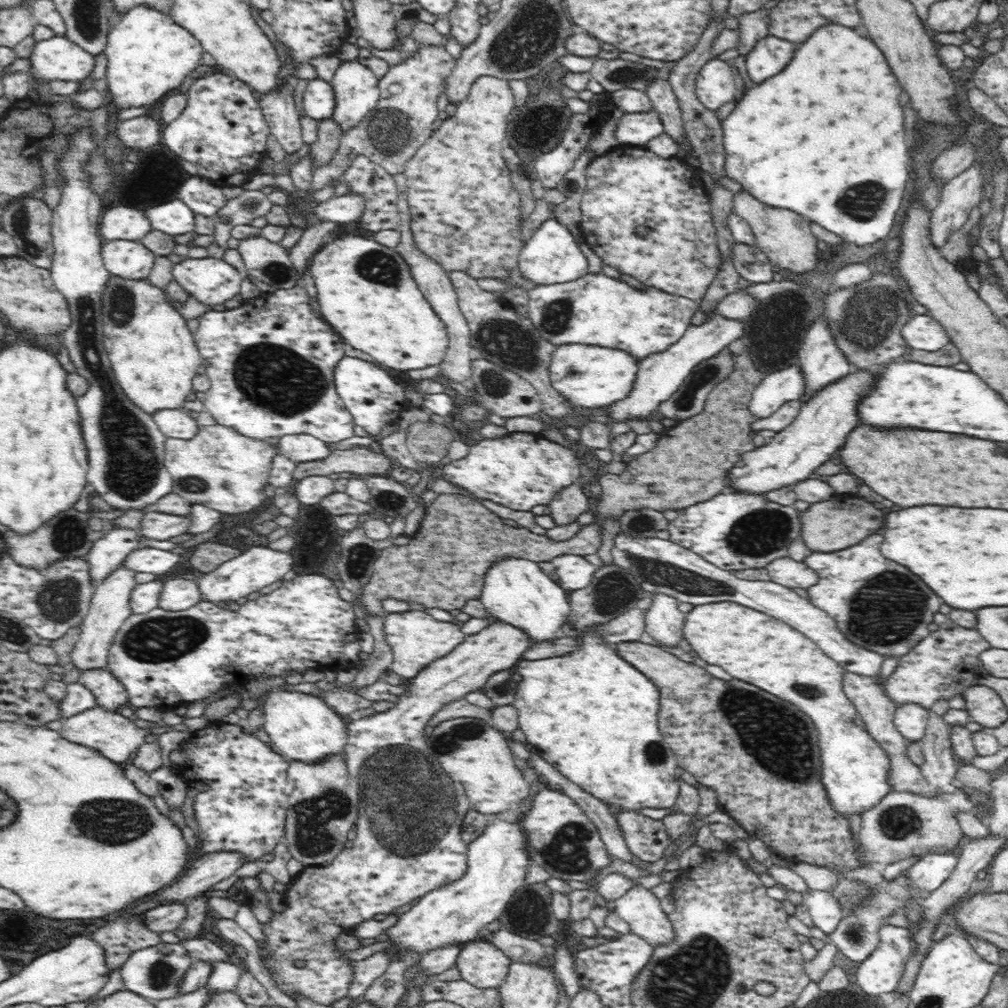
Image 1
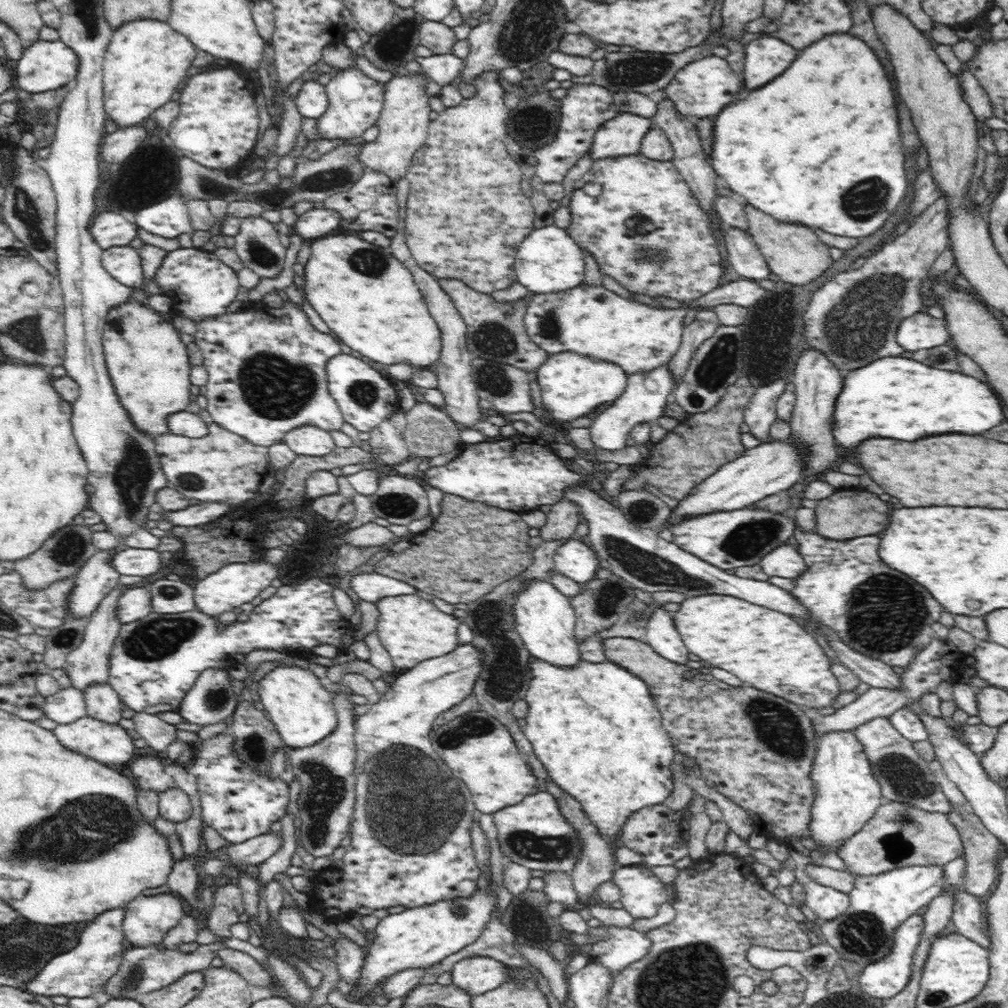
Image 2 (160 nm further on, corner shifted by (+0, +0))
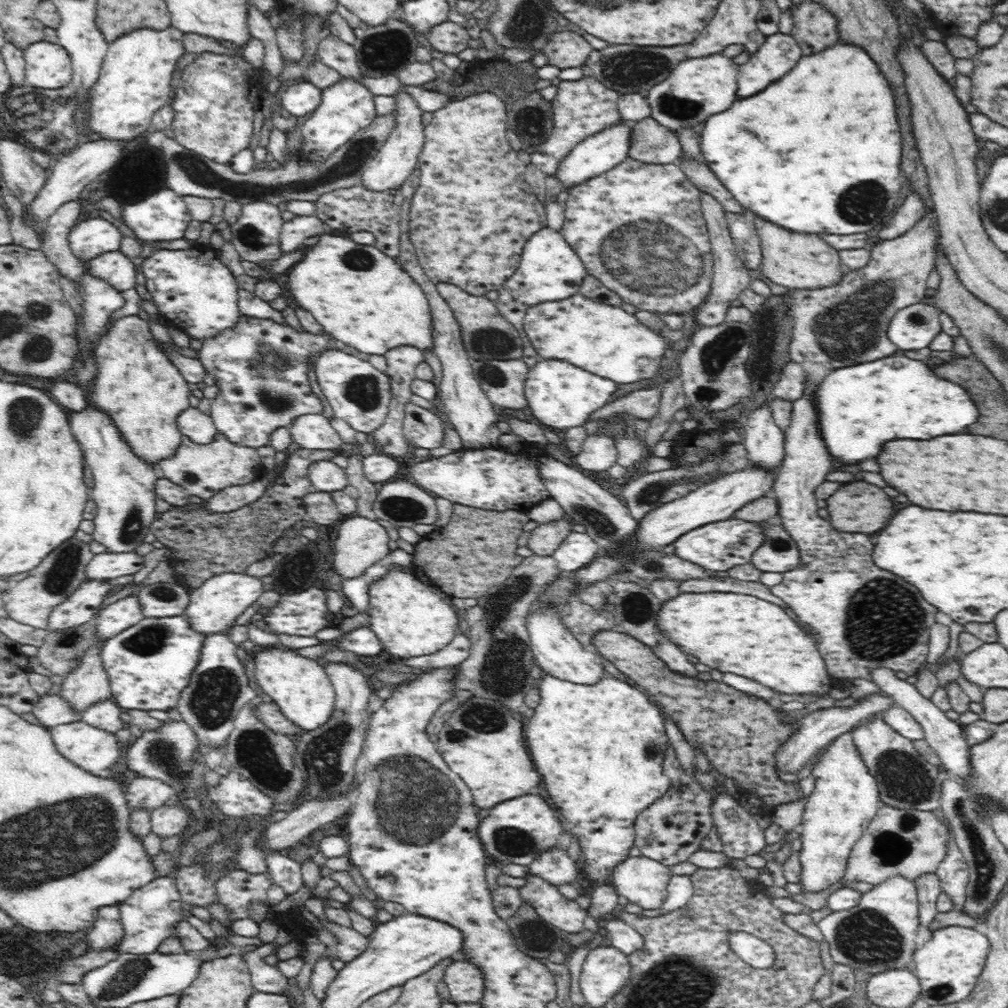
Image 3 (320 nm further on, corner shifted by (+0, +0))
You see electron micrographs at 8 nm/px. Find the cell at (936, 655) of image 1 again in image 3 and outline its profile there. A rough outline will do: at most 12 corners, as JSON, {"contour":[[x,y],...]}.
{"contour":[[874,693],[806,714],[775,752],[783,782],[868,716],[894,707]]}

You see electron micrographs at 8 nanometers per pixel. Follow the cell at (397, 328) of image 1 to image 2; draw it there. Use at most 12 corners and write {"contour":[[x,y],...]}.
{"contour":[[310,241],[304,291],[340,342],[431,368],[441,332],[390,247]]}

